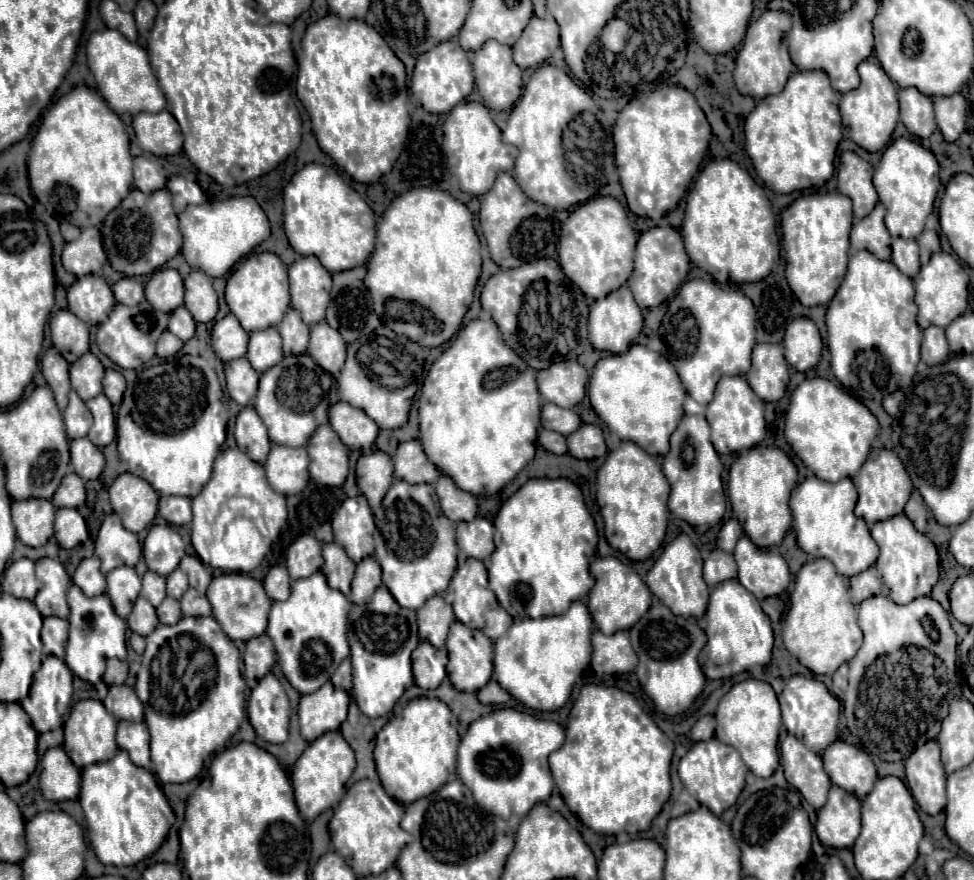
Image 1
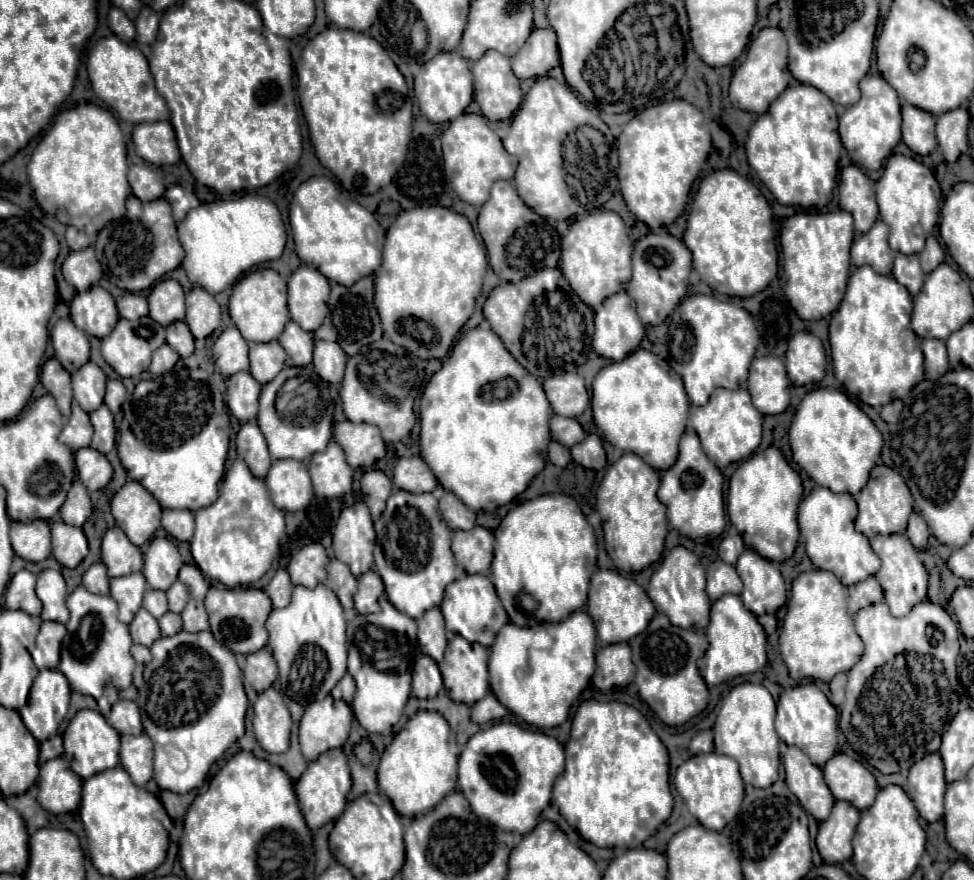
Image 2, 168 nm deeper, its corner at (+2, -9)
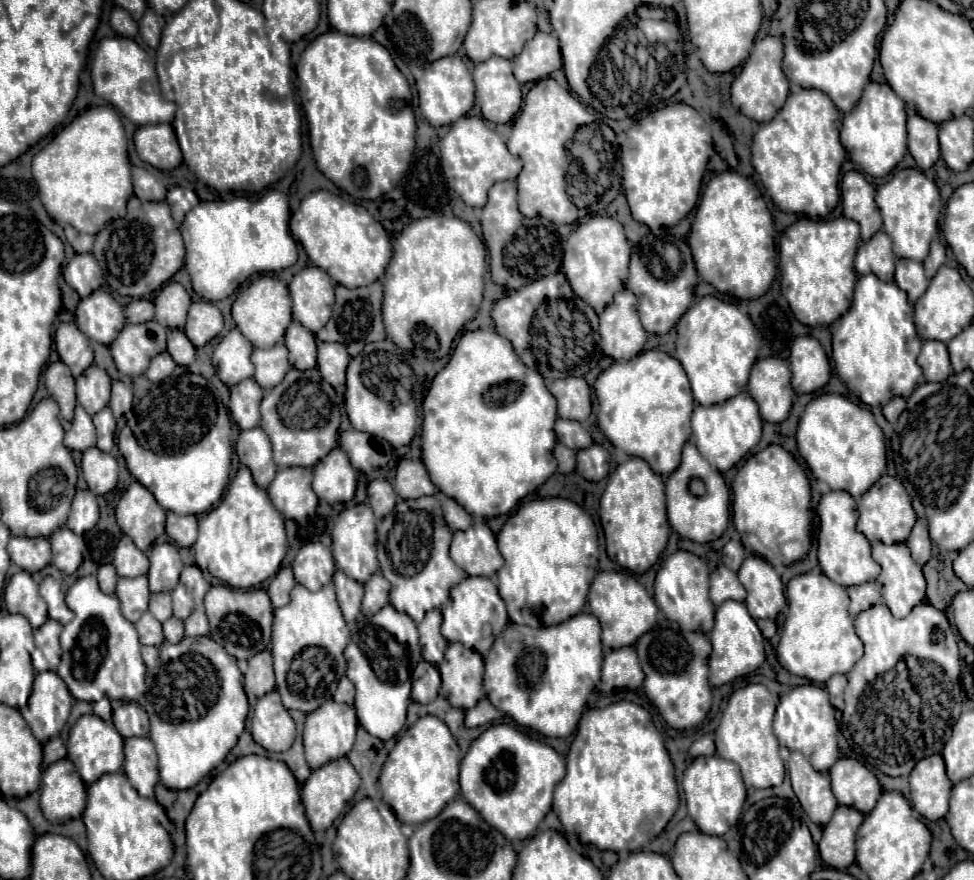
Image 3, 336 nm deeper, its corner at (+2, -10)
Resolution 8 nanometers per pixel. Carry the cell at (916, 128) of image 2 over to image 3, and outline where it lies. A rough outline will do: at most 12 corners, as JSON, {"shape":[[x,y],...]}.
{"shape":[[908,117],[908,151],[920,169],[940,159],[938,125]]}

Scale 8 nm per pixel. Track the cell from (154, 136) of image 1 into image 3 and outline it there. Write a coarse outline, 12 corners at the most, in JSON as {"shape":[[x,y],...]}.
{"shape":[[172,125],[134,133],[138,157],[156,169],[176,169],[182,151]]}

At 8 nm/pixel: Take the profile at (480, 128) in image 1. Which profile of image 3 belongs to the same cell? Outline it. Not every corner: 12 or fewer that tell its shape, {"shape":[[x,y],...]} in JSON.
{"shape":[[480,117],[440,139],[442,173],[470,207],[522,163]]}

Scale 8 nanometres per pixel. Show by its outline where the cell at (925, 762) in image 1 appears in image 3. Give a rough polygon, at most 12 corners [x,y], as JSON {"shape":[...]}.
{"shape":[[942,755],[910,773],[914,809],[930,821],[948,813],[952,783]]}

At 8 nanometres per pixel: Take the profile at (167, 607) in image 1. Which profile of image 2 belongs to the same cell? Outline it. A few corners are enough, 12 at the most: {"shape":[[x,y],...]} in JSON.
{"shape":[[166,612],[160,622],[162,636],[182,630],[180,614]]}

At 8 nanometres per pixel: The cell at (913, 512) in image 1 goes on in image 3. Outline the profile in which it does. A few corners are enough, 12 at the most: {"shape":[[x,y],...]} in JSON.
{"shape":[[918,519],[906,545],[918,565],[930,559],[926,519]]}

